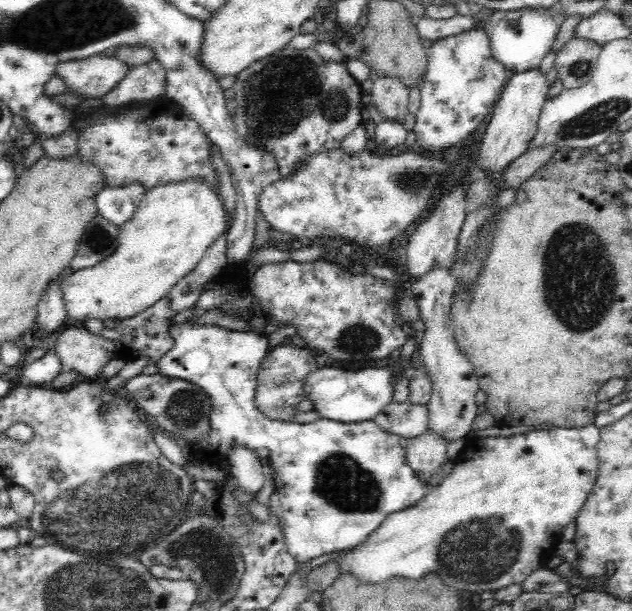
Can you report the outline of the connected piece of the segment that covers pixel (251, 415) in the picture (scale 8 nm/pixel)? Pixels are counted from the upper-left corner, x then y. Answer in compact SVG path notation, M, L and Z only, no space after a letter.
M191 322L189 325L185 323L175 324L169 328L169 334L173 339L173 347L166 352L164 356L154 361L155 367L157 367L157 374L164 375L165 377L173 377L175 379L183 379L189 383L198 385L209 397L212 408L210 409L211 429L207 433L207 437L193 447L193 451L189 455L195 456L198 463L206 464L224 459L231 444L243 444L249 445L251 450L257 450L261 447L265 447L270 451L270 464L275 469L275 486L279 492L281 503L283 504L283 522L282 532L284 533L284 542L288 552L298 561L299 564L315 559L320 555L327 555L327 553L333 553L333 551L345 551L347 548L359 546L369 535L383 523L383 520L389 513L394 511L401 511L401 509L407 509L413 507L419 502L427 493L429 493L431 486L427 482L423 482L418 479L418 476L413 472L412 467L407 462L407 445L408 438L401 437L400 435L393 435L391 433L383 432L382 429L373 420L363 420L358 422L345 423L335 421L327 418L322 418L311 423L300 423L291 421L277 421L265 417L254 406L254 393L256 388L256 377L259 364L263 359L263 356L271 349L268 343L267 334L258 335L252 332L239 332L239 331L224 331L216 327L204 327L201 324L194 324Z

